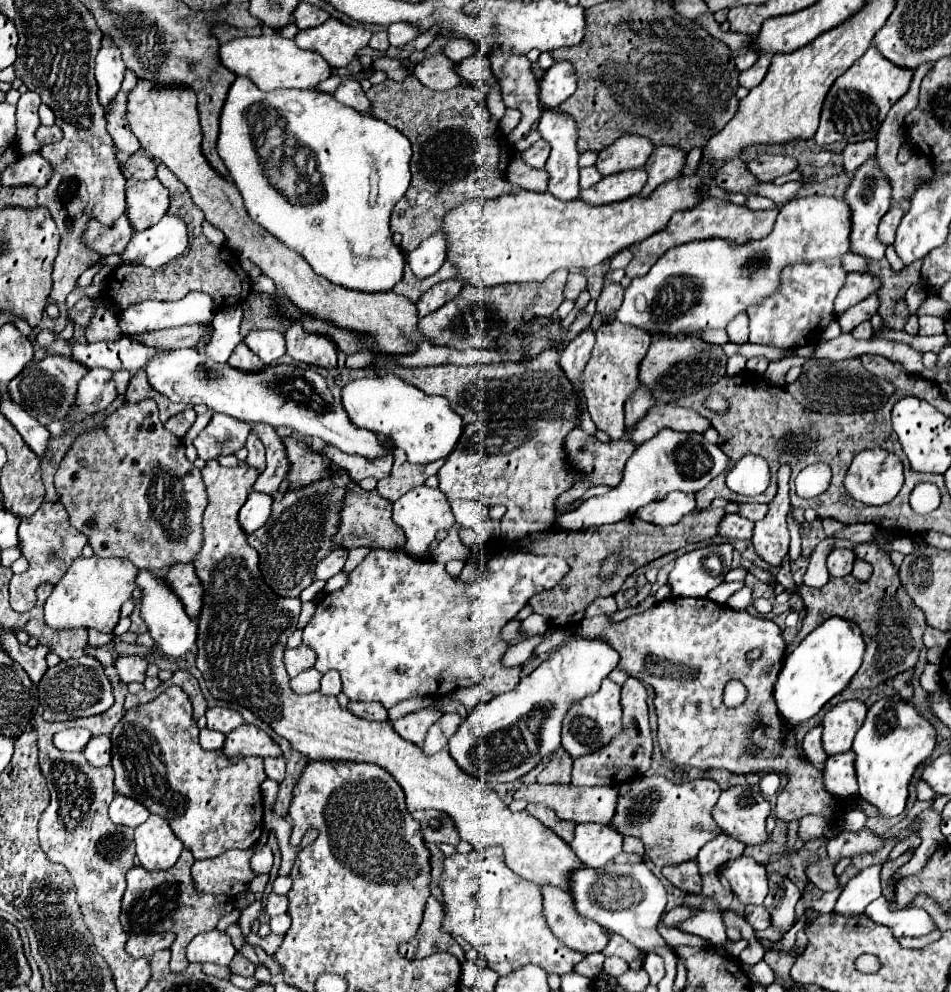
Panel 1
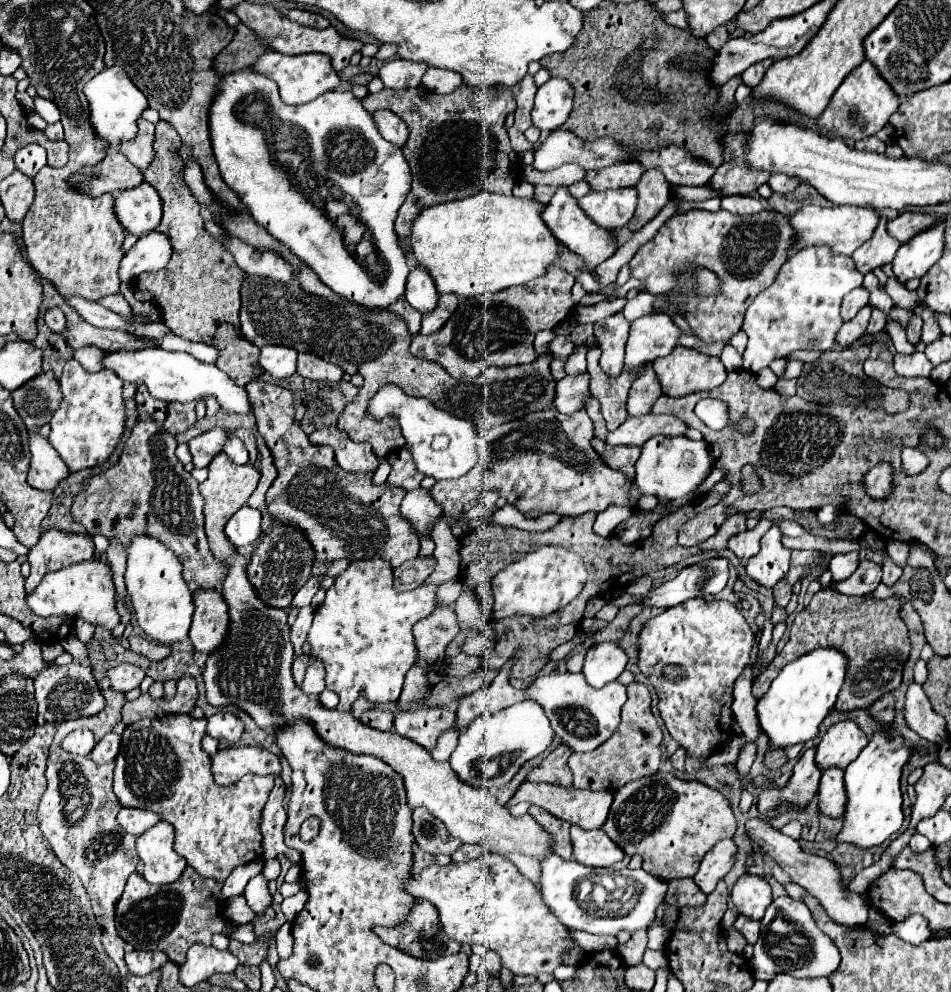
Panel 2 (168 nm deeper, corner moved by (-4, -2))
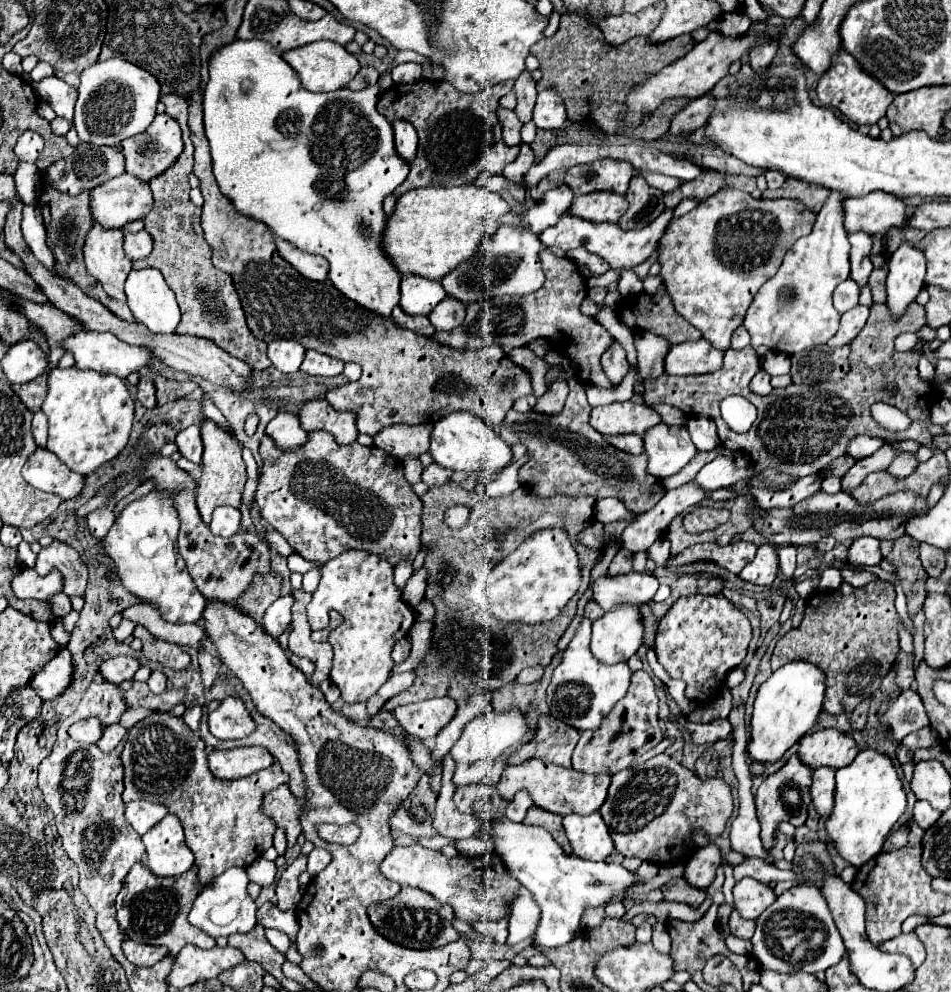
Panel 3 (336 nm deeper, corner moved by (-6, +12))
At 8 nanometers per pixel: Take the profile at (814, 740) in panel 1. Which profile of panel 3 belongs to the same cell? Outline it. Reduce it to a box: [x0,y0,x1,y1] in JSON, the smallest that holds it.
[755,756,811,852]

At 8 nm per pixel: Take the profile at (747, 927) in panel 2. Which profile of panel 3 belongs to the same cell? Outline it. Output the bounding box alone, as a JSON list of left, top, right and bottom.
[729,910,755,940]

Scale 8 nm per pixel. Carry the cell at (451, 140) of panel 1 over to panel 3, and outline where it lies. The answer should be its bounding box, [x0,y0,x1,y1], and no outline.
[379,80,517,196]

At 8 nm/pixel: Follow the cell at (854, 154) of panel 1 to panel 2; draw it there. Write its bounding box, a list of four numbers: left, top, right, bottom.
[855,136,885,154]

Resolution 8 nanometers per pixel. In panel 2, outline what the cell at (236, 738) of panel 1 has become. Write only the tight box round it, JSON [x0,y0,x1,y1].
[213,746,281,786]

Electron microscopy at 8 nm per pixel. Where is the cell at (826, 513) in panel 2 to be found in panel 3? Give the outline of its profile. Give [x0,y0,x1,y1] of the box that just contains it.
[821,475,841,494]

